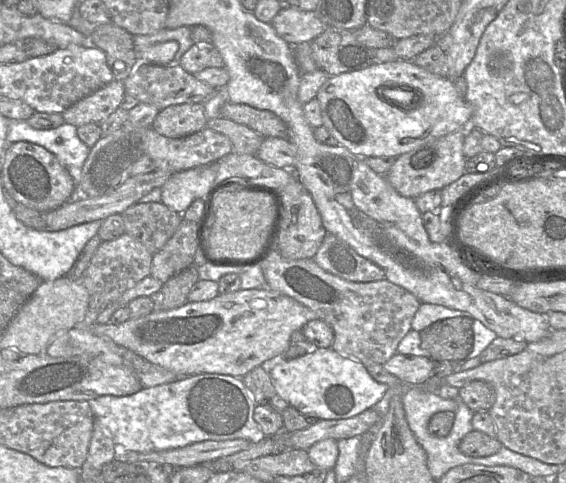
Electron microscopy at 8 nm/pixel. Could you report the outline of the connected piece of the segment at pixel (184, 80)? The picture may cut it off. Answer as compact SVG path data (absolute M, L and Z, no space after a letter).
M139 62L122 83L125 94L135 98L139 103L152 105L159 111L178 104L203 104L216 92L215 88L198 80L179 64L156 65L150 62Z

